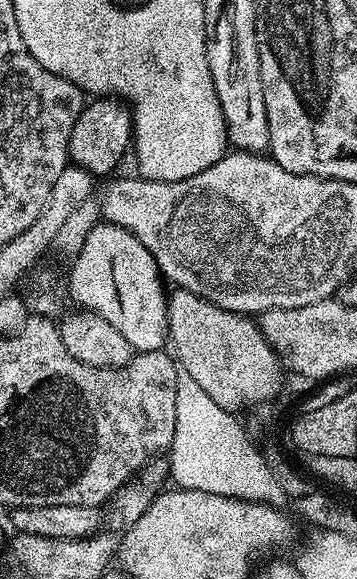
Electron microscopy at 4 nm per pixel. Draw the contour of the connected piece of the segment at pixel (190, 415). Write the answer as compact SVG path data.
M180 367L176 376L175 418L175 438L167 456L172 483L183 489L202 490L237 500L237 492L229 492L229 484L225 484L225 492L221 492L221 460L217 460L217 456L221 456L225 444L248 444L252 440L240 419L211 401L191 374Z

